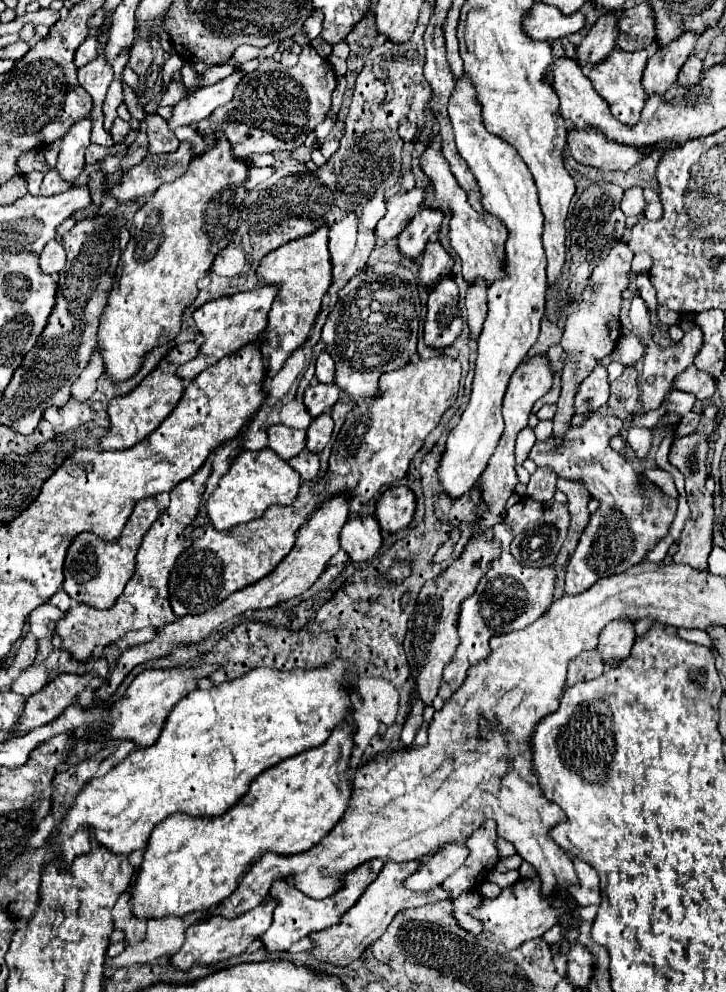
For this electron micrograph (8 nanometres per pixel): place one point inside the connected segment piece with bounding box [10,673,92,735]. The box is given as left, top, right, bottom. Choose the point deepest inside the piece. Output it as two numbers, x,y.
42,707

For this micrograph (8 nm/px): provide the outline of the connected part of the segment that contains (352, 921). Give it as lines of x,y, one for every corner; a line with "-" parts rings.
420,859
418,861
406,861
406,863
386,861
380,875
376,877
376,881
364,891
360,901
342,917
340,925
334,925
334,927
330,927
326,931
318,931
318,933
308,935
310,941
312,941
310,955
314,959
330,963
330,965
348,965
354,959
358,959
368,945
372,945
378,937
382,937
382,933
386,931
386,927
394,919
394,915
400,913
404,907
408,909
408,907
420,907
420,905
426,905
426,903
452,899
450,893
443,890
441,886
426,892
414,892
410,891
410,889
404,889
404,881
418,867
420,867

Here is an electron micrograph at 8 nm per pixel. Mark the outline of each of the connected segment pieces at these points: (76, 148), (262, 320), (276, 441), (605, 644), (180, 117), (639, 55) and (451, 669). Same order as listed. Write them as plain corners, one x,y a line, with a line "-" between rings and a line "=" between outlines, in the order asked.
82,119
64,137
56,171
68,183
74,183
84,169
84,151
90,145
90,129
92,129
90,119
=
262,285
262,287
256,287
252,291
242,291
242,293
236,293
236,295
220,297
216,301
210,301
206,305
202,305
200,309
196,309
194,311
194,321
196,321
196,327
200,329
200,333
204,335
204,343
200,347
200,355
196,359
184,363
178,369
178,375
182,379
190,381
198,373
202,373
206,367
220,361
222,357
226,357
230,353
236,353
246,343
252,343
254,339
258,339
262,335
262,331
266,329
268,311
272,307
272,301
274,301
276,293
278,293
276,285
=
272,425
268,427
268,437
270,437
268,447
276,451
280,459
284,461
296,457
306,447
306,431
302,429
292,429
286,425
=
616,619
614,623
608,623
600,633
598,651
604,659
626,659
630,655
630,649
634,645
634,623
626,623
626,619
=
236,71
230,77
218,81
216,85
202,87
198,91
190,91
182,101
178,101
172,107
172,117
168,119
170,129
174,131
176,127
192,125
192,123
198,123
200,119
206,119
216,107
220,107
232,99
240,79
242,79
242,73
=
614,49
610,53
610,57
600,63
600,65
594,65
592,71
590,71
590,81
594,85
594,89
598,91
598,95
608,103
612,115
624,123
624,125
636,125
638,119
640,119
640,111
644,107
644,101
646,101
646,93
640,85
642,81
642,71
646,67
646,61
648,61
648,53
642,49
642,51
634,51
634,53
626,53
622,49
=
522,497
516,505
512,505
508,509
508,517
494,527
494,539
498,539
502,545
502,557
492,563
492,569
488,569
484,579
478,583
476,593
470,595
462,603
462,611
460,611
460,619
458,619
458,633
460,633
462,643
458,645
452,661
444,669
444,681
450,685
452,691
456,691
464,683
466,673
472,665
476,665
478,661
488,657
488,653
490,653
488,643
494,635
518,631
518,629
534,623
538,617
542,617
542,613
552,603
554,579
556,579
554,567
544,567
544,569
522,567
520,563
514,561
514,557
510,553
512,539
532,519
540,519
542,511
544,511
544,507
540,503
536,503
534,499

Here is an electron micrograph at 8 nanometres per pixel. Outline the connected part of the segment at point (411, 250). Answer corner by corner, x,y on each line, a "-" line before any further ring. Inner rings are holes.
420,209
418,215
414,215
406,229
398,235
398,249
402,257
418,259
424,253
430,237
440,231
442,219
444,213
440,209

